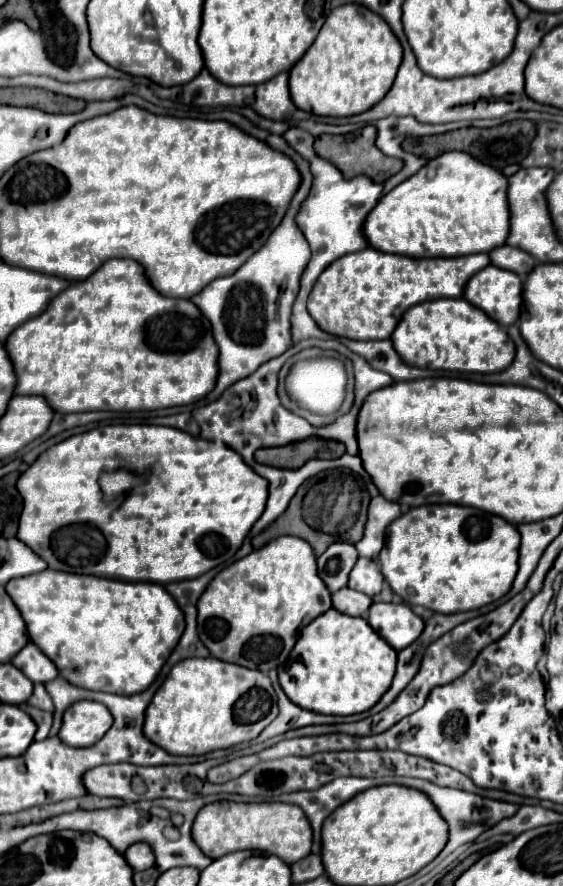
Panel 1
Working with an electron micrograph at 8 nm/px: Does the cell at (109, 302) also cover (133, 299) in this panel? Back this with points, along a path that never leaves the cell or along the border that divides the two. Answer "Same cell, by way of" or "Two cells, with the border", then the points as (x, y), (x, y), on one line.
Same cell, by way of (121, 298)

